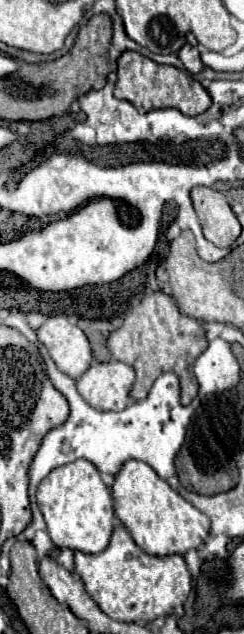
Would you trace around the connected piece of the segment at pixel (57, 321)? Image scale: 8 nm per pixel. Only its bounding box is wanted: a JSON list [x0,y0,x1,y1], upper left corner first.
[37,314,91,378]

